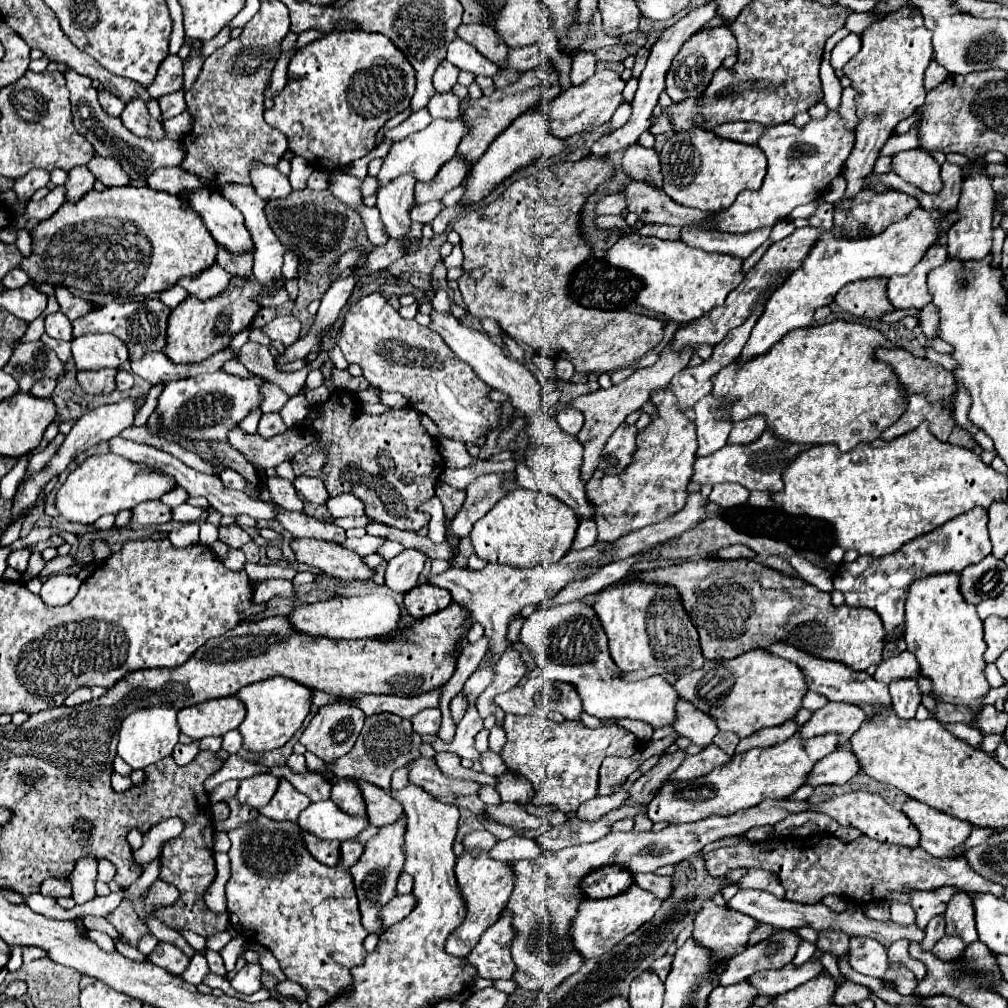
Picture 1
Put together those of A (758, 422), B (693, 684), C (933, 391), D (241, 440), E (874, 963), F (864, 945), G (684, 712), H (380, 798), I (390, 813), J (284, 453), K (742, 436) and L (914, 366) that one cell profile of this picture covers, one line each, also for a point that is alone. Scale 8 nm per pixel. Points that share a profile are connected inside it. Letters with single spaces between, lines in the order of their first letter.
A K
B
C L
D J
E F
G
H I

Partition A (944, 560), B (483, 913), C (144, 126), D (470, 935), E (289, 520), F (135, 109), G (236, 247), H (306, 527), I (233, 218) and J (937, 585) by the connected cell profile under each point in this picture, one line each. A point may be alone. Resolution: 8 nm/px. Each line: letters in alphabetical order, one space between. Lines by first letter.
A
B D
C F
E H
G I
J

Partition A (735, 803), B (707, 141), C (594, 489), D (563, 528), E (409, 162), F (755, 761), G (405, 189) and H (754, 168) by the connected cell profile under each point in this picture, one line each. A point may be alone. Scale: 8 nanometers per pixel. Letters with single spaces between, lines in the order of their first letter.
A F
B H
C
D
E
G

